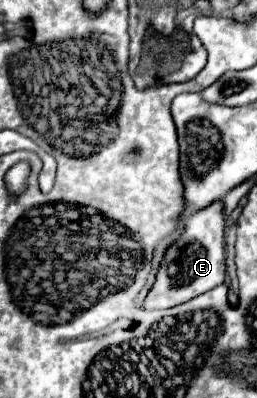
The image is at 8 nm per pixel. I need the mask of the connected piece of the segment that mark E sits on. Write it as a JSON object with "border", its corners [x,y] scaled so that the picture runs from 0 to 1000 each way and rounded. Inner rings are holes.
{"border":[[[868,497],[837,503],[805,523],[782,523],[782,533],[759,533],[728,548],[728,573],[704,588],[704,598],[650,628],[603,719],[572,739],[556,774],[564,779],[626,779],[665,774],[712,759],[735,759],[743,749],[798,739],[829,729],[837,719],[868,714],[875,704],[875,648],[868,648]]]}

